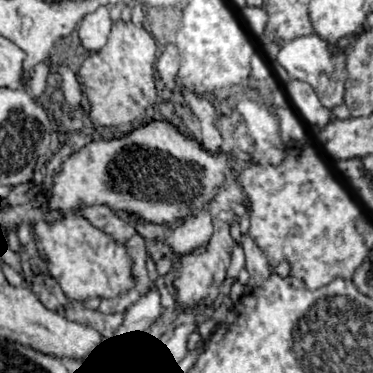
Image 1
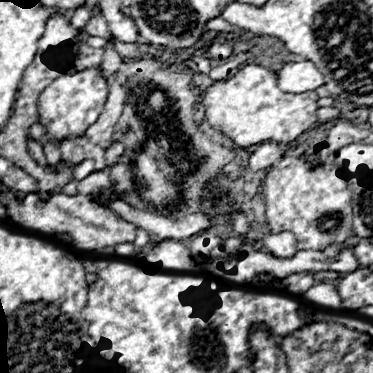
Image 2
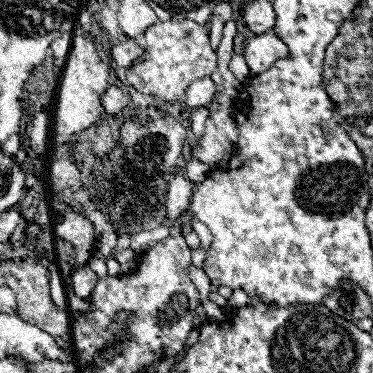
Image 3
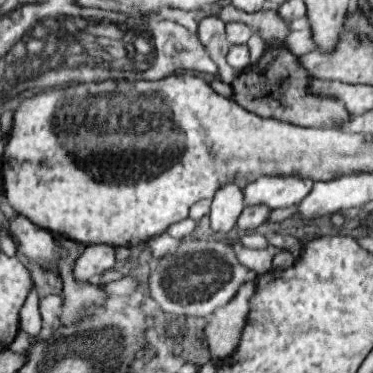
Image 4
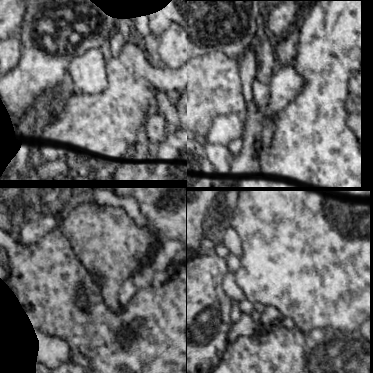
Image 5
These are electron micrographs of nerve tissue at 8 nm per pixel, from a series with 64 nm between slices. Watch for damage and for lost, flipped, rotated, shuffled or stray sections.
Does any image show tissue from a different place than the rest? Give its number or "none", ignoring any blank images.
4

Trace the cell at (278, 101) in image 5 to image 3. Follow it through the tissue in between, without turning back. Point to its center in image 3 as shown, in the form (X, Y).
(262, 51)

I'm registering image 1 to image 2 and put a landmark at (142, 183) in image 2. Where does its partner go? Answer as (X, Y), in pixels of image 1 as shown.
(174, 198)

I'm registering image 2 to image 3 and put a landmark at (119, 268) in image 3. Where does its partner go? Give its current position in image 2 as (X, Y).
(95, 175)

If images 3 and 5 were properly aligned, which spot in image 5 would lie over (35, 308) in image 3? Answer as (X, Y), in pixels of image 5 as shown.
(54, 317)

